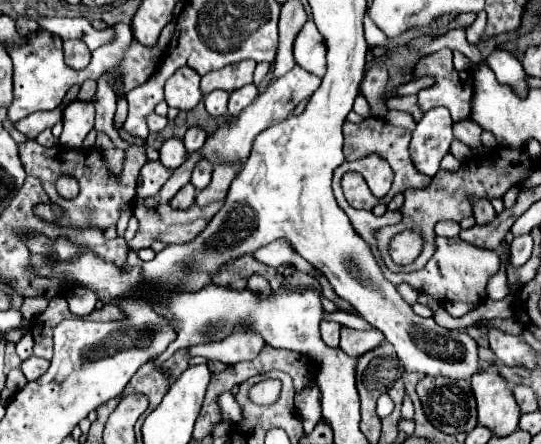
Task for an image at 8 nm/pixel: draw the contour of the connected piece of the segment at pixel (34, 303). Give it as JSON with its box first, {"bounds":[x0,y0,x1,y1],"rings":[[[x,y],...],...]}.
{"bounds":[21,297,49,319],"rings":[[[27,297],[23,301],[23,307],[21,307],[21,313],[25,319],[33,319],[37,317],[37,313],[43,313],[47,309],[49,301],[45,297]]]}

